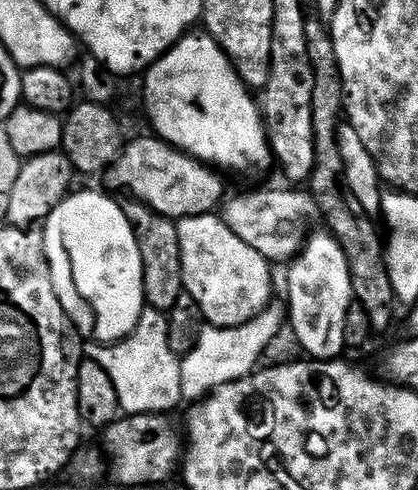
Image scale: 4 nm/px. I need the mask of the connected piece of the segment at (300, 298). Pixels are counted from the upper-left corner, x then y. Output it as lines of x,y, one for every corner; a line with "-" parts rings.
321,230
307,239
301,253
294,257
286,276
289,303
288,324
307,357
315,360
337,360
347,351
344,318
355,303
348,258
329,231

